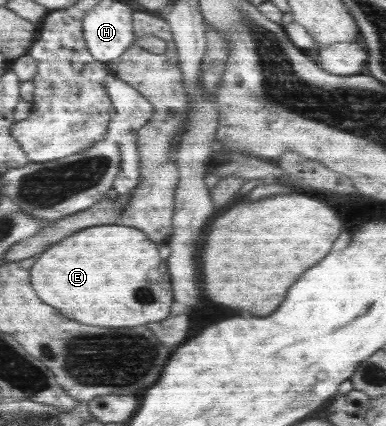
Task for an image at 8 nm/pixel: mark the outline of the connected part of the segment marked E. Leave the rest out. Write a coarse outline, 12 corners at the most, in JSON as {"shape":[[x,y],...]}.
{"shape":[[119,223],[40,254],[43,303],[85,325],[164,321],[159,245]]}

